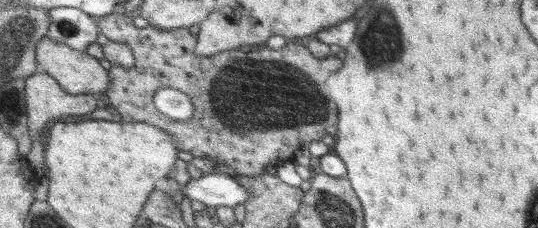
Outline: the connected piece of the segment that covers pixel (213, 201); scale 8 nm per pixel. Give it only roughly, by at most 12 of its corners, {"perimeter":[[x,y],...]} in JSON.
{"perimeter":[[225,173],[190,179],[183,197],[206,206],[244,204],[252,195]]}

